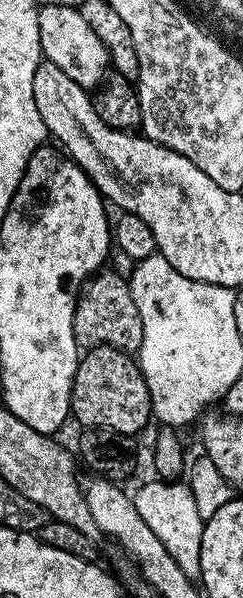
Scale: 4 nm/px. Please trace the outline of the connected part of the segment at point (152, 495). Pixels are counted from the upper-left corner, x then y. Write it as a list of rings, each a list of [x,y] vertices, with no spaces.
[[[153,479],[150,485],[132,494],[133,505],[143,515],[143,523],[159,537],[159,543],[167,549],[171,559],[179,565],[190,579],[201,575],[201,540],[205,521],[195,507],[195,495],[191,495],[188,484],[172,483],[167,480]]]

